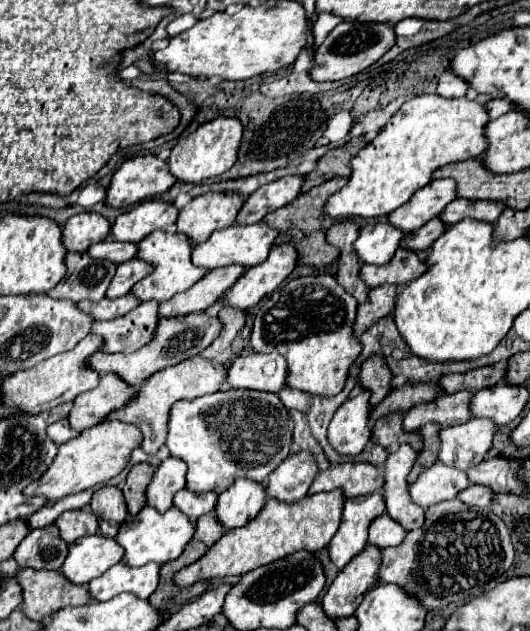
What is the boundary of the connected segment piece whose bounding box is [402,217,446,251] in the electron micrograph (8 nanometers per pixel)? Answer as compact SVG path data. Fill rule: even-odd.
M438 217L430 219L424 227L408 233L402 241L402 247L404 249L414 249L414 251L426 251L444 231L446 231L444 221L440 221Z

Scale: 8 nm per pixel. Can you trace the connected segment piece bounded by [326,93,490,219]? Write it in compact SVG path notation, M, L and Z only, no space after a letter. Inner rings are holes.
M428 93L406 101L382 133L352 159L350 181L328 199L326 213L332 219L382 217L392 213L418 189L426 187L436 169L482 157L488 149L488 139L484 137L488 121L486 105L468 97L446 99Z

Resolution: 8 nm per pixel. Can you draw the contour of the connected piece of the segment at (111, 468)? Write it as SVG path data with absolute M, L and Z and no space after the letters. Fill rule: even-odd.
M106 421L98 423L90 429L84 429L76 439L60 445L58 455L50 469L34 483L30 483L24 493L26 495L44 495L50 503L94 487L98 483L106 483L116 477L130 461L130 453L140 447L140 429L136 425L128 425L122 421Z

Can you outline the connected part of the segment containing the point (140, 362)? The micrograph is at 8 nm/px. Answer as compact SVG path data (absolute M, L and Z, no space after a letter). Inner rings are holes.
M206 311L188 313L184 317L160 319L150 345L144 345L142 349L138 349L134 353L116 353L116 355L96 353L90 357L88 363L100 375L112 371L112 373L120 375L128 385L142 385L148 377L152 377L152 373L178 365L180 361L190 359L194 355L200 355L208 345L212 345L212 341L220 335L220 331L222 331L222 323L218 321L218 317L210 317L210 315L206 315Z

